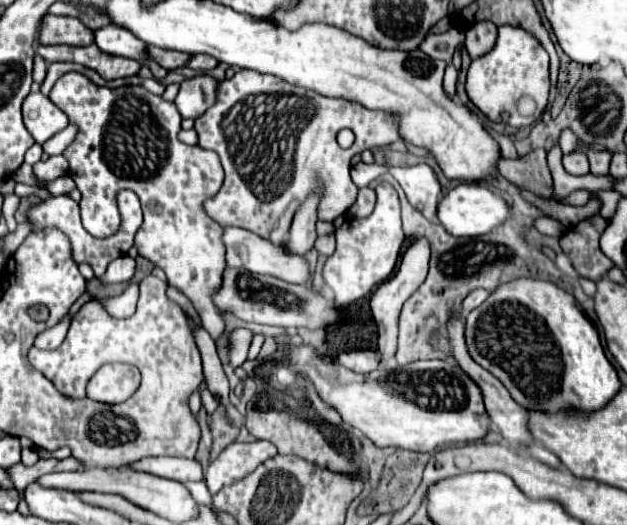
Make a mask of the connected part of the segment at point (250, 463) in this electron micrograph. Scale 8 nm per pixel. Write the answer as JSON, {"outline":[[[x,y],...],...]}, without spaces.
{"outline":[[[268,440],[256,442],[232,442],[228,448],[220,452],[220,456],[208,466],[204,474],[204,482],[210,494],[216,494],[220,488],[244,478],[252,470],[258,468],[264,460],[276,456],[276,446]]]}

